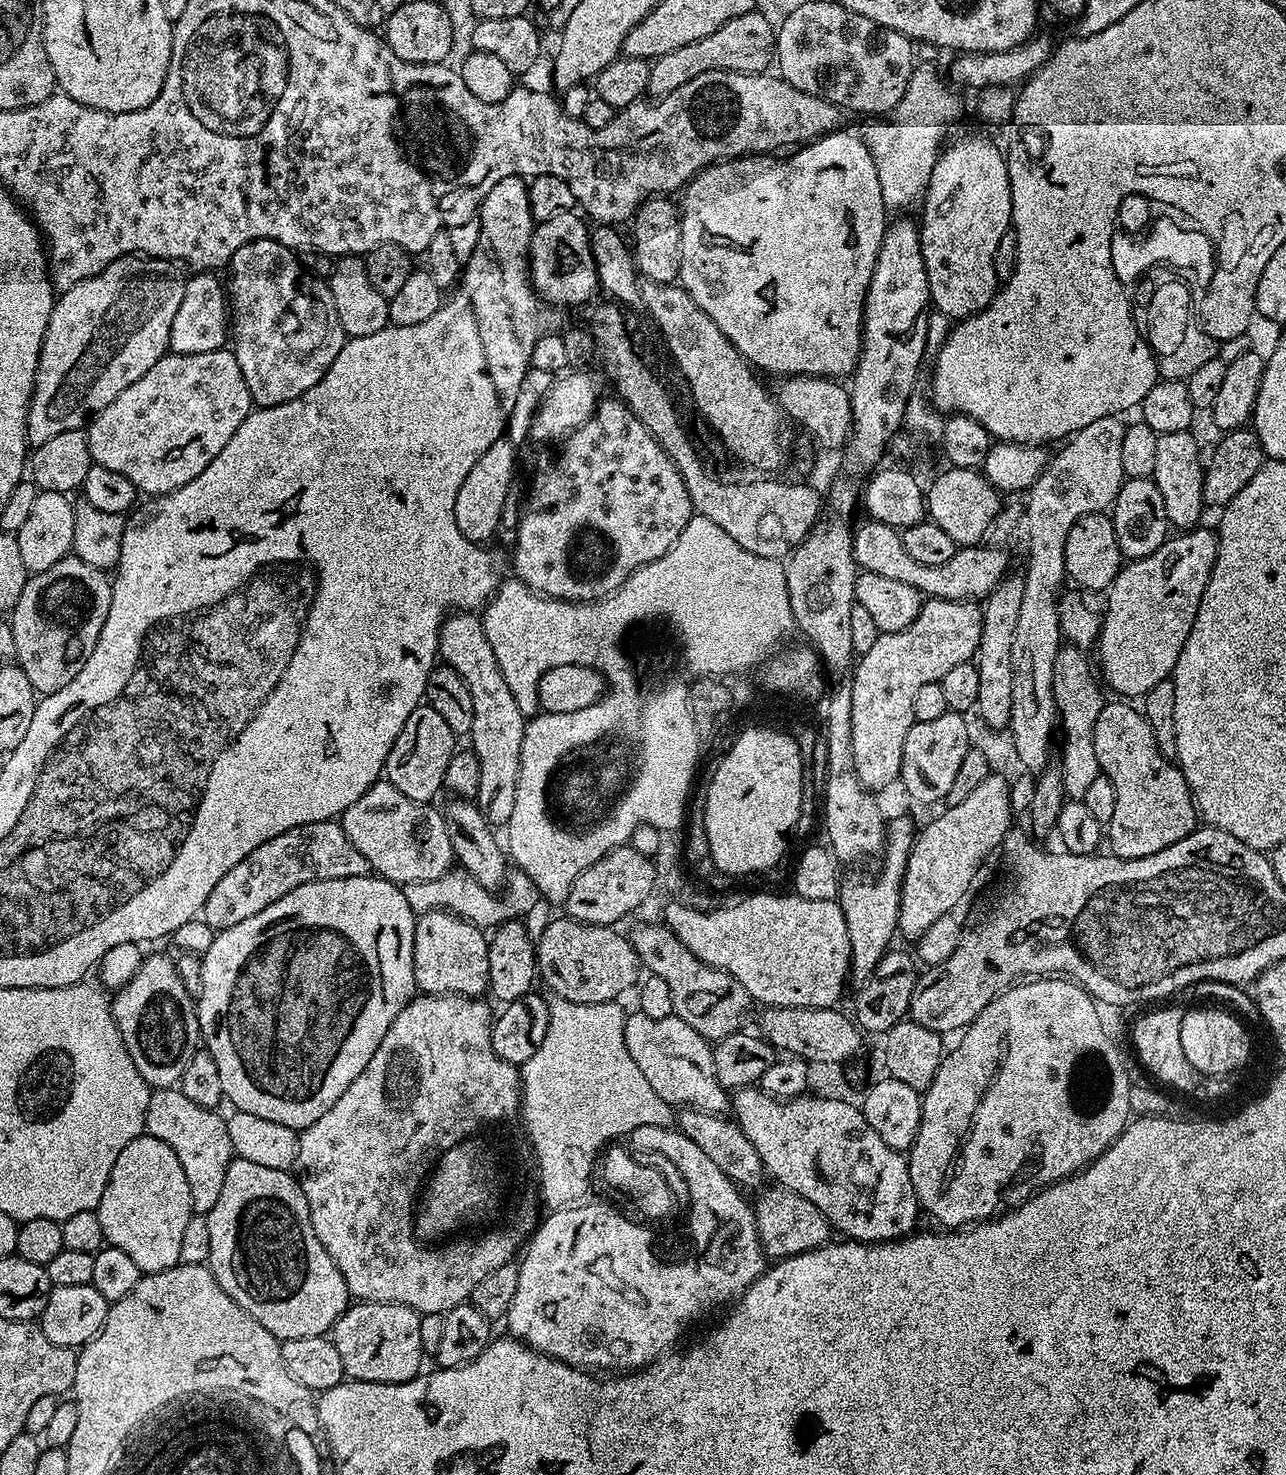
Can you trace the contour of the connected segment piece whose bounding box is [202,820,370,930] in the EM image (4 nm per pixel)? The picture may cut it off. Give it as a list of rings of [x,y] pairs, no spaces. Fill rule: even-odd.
[[[336,820],[294,826],[262,842],[262,846],[250,850],[238,866],[222,874],[218,886],[214,886],[210,898],[206,898],[202,918],[213,930],[238,926],[238,922],[266,910],[270,902],[278,902],[278,898],[290,894],[290,890],[298,890],[298,886],[306,886],[306,882],[358,878],[369,875],[369,872],[366,857],[354,847],[350,838],[346,838]]]

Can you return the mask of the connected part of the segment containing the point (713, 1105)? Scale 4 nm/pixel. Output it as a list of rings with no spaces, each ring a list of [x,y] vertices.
[[[639,1010],[633,1011],[624,1021],[624,1041],[630,1058],[638,1062],[638,1070],[654,1094],[666,1103],[685,1108],[697,1108],[703,1112],[724,1114],[730,1108],[729,1093],[718,1082],[712,1057],[713,1045],[704,1039],[694,1026],[686,1026],[675,1014],[666,1018],[650,1018]]]

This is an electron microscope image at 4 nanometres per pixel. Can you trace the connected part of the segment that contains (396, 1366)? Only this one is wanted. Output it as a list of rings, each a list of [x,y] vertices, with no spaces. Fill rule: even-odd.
[[[356,1302],[340,1315],[334,1322],[330,1338],[334,1342],[334,1350],[342,1357],[344,1375],[348,1380],[361,1380],[362,1382],[378,1382],[379,1384],[401,1384],[407,1380],[421,1375],[420,1363],[426,1360],[422,1350],[422,1338],[418,1331],[421,1313],[410,1306],[401,1304],[369,1304]]]

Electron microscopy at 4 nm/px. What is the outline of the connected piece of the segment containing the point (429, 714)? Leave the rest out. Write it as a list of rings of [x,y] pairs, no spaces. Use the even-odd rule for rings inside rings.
[[[421,704],[402,726],[402,731],[395,739],[390,754],[387,755],[384,776],[387,783],[405,794],[411,801],[431,803],[438,790],[443,789],[446,768],[456,751],[456,737],[450,726],[443,720],[442,714],[427,704]]]

